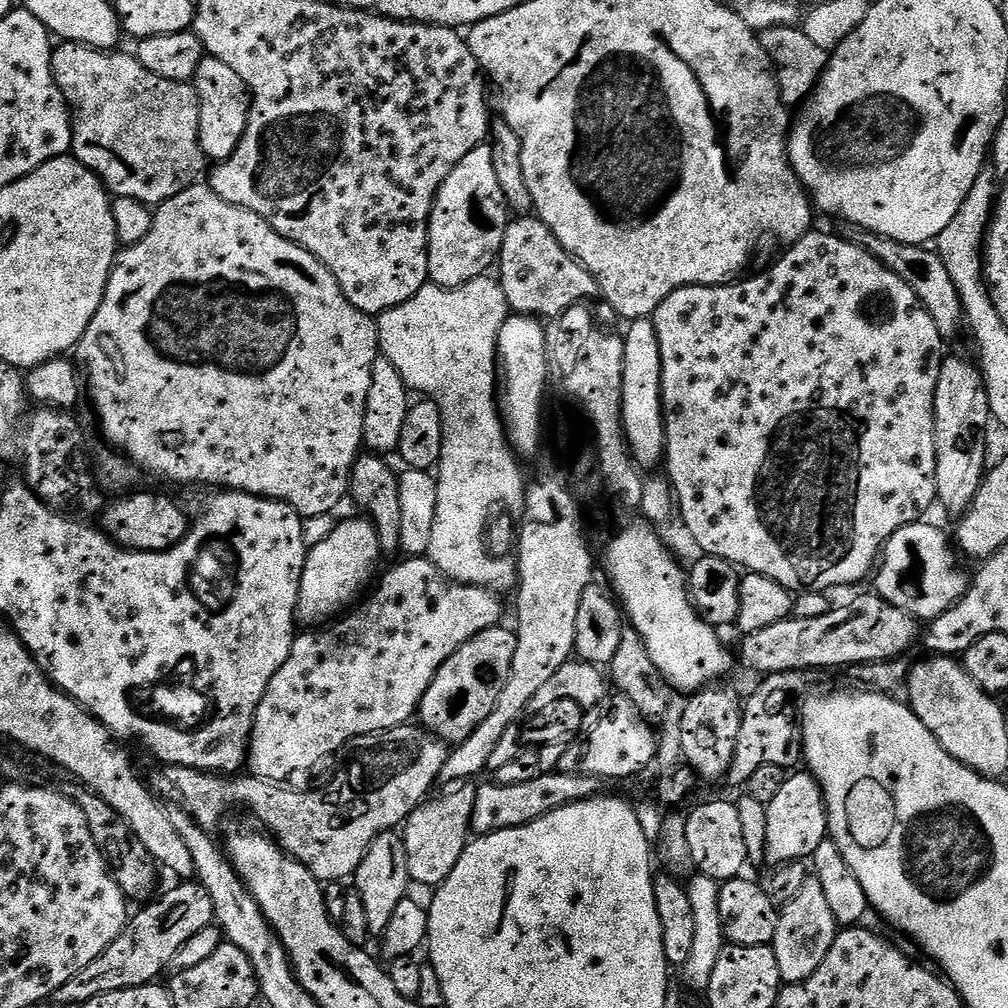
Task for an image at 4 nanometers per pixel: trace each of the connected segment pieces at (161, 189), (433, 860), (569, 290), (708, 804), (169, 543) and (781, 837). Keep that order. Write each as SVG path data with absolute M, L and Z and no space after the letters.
M64 42L52 53L52 73L56 79L56 85L62 90L62 94L68 103L68 110L72 113L72 151L71 155L82 166L86 166L90 171L96 173L104 181L104 187L108 189L113 197L136 199L142 204L149 206L159 206L165 204L174 194L182 194L182 190L189 188L191 184L197 183L201 179L200 171L206 165L206 157L200 148L200 131L198 122L200 121L200 103L196 97L196 89L188 82L174 82L166 78L158 78L158 74L150 74L146 66L136 59L135 55L128 56L121 50L101 50L99 48L89 48L86 44L73 44Z
M464 782L451 790L444 790L441 796L433 795L418 805L404 821L402 835L406 842L413 885L425 884L429 890L435 890L446 882L446 878L450 878L450 870L458 866L458 858L462 858L462 850L466 850L473 835L472 815L476 790L477 785L472 782Z
M535 214L509 219L498 257L499 268L498 279L508 307L521 316L558 318L575 304L592 302L600 296L600 283L554 238L554 230Z
M708 800L686 816L686 839L690 844L695 871L712 880L735 880L745 875L744 867L750 861L746 852L746 841L742 838L742 821L733 801Z
M136 492L133 496L124 496L121 500L116 500L113 504L108 504L104 508L103 531L107 532L117 544L124 548L132 548L135 552L165 552L170 550L188 533L190 527L190 516L180 509L180 504L176 500L171 500L168 496L159 496L156 492Z
M807 770L793 771L788 780L782 782L782 791L775 796L774 802L770 802L766 807L766 860L769 865L792 864L796 860L807 861L828 836L828 808L824 804L824 791Z

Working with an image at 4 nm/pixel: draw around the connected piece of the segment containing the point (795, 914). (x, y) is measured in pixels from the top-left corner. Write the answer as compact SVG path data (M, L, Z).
M809 878L798 898L780 908L778 934L774 934L771 948L774 958L778 958L780 979L784 984L801 984L830 954L830 946L834 946L834 938L838 925L834 918L834 910L830 910L830 902L826 902L826 890L822 890L822 882Z

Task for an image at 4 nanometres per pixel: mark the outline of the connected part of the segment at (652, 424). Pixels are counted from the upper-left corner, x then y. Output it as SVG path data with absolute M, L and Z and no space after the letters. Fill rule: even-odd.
M651 319L633 320L627 325L628 332L624 336L624 435L628 437L628 447L632 449L632 457L641 469L649 470L656 463L665 459L664 454L664 390L662 386L662 354L658 344L656 327Z

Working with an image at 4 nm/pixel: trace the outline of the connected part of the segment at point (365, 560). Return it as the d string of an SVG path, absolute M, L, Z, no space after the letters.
M363 519L342 521L329 536L322 537L313 548L311 545L307 549L298 605L298 620L304 626L320 626L339 617L349 607L347 604L367 586L372 567L376 559L381 559L382 553L375 523L371 519Z

